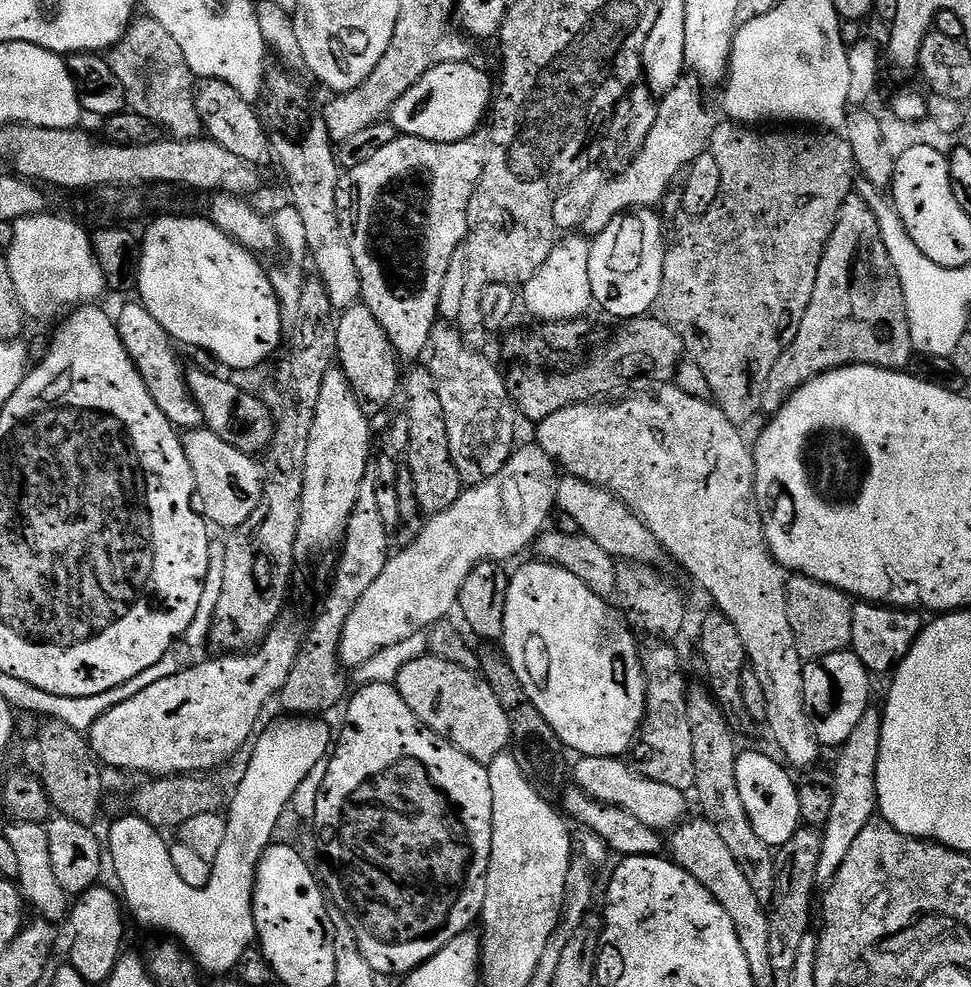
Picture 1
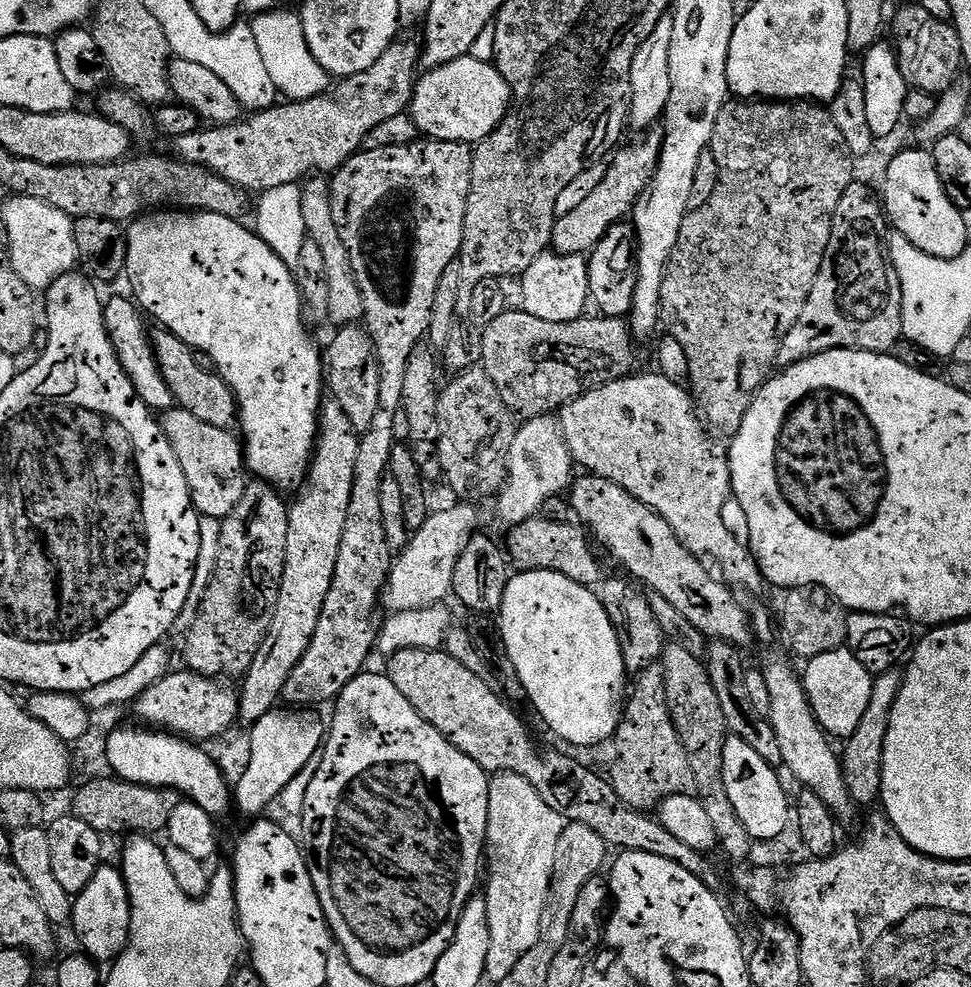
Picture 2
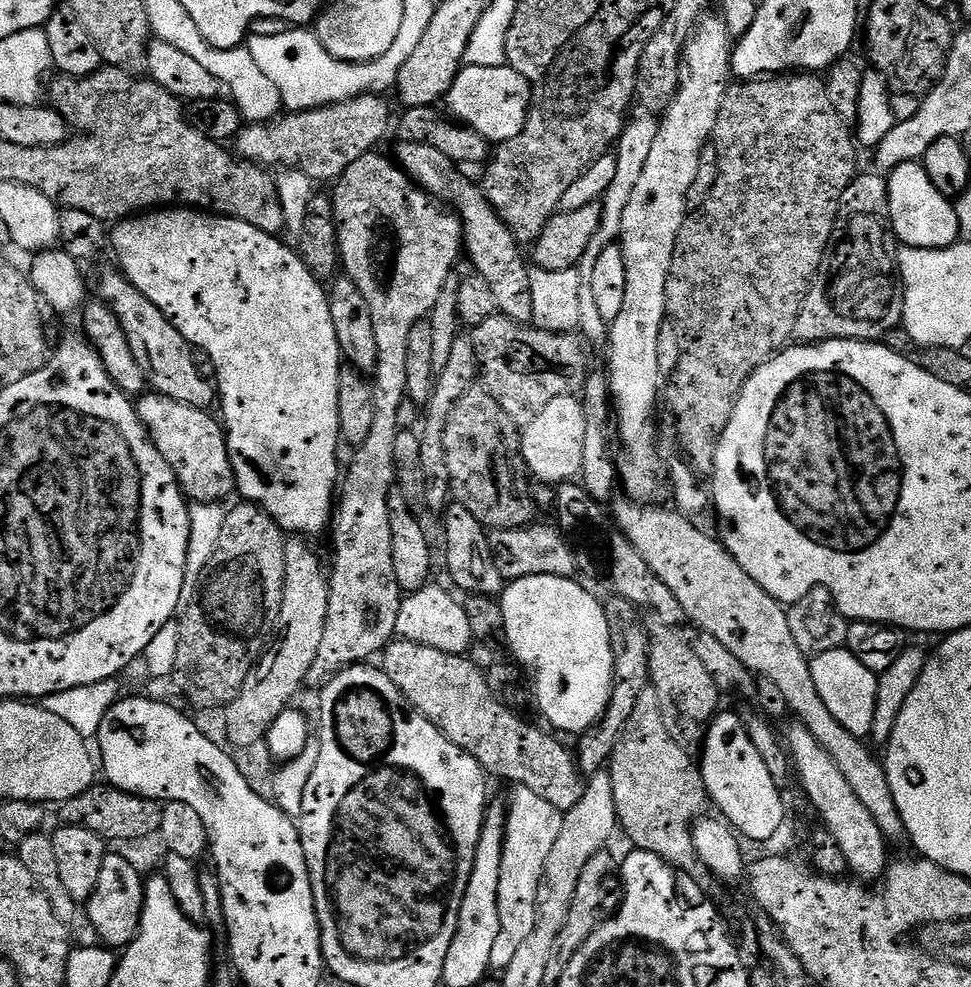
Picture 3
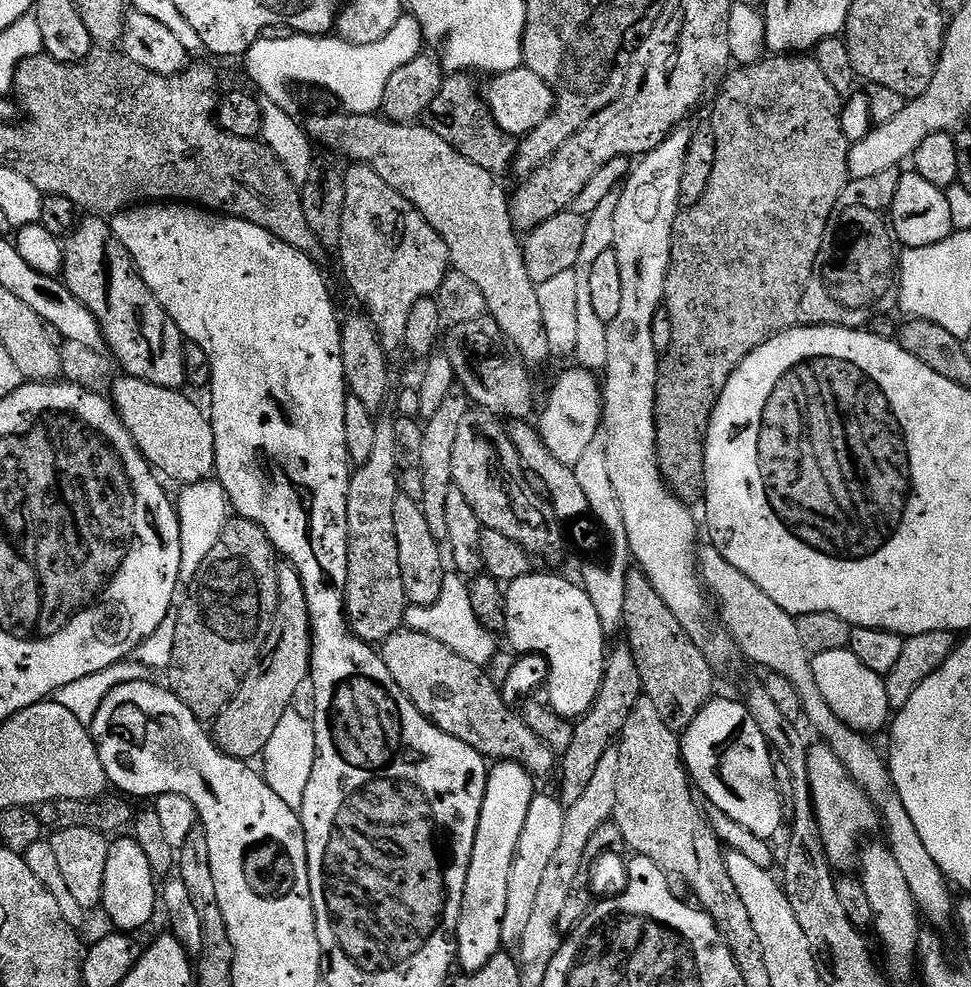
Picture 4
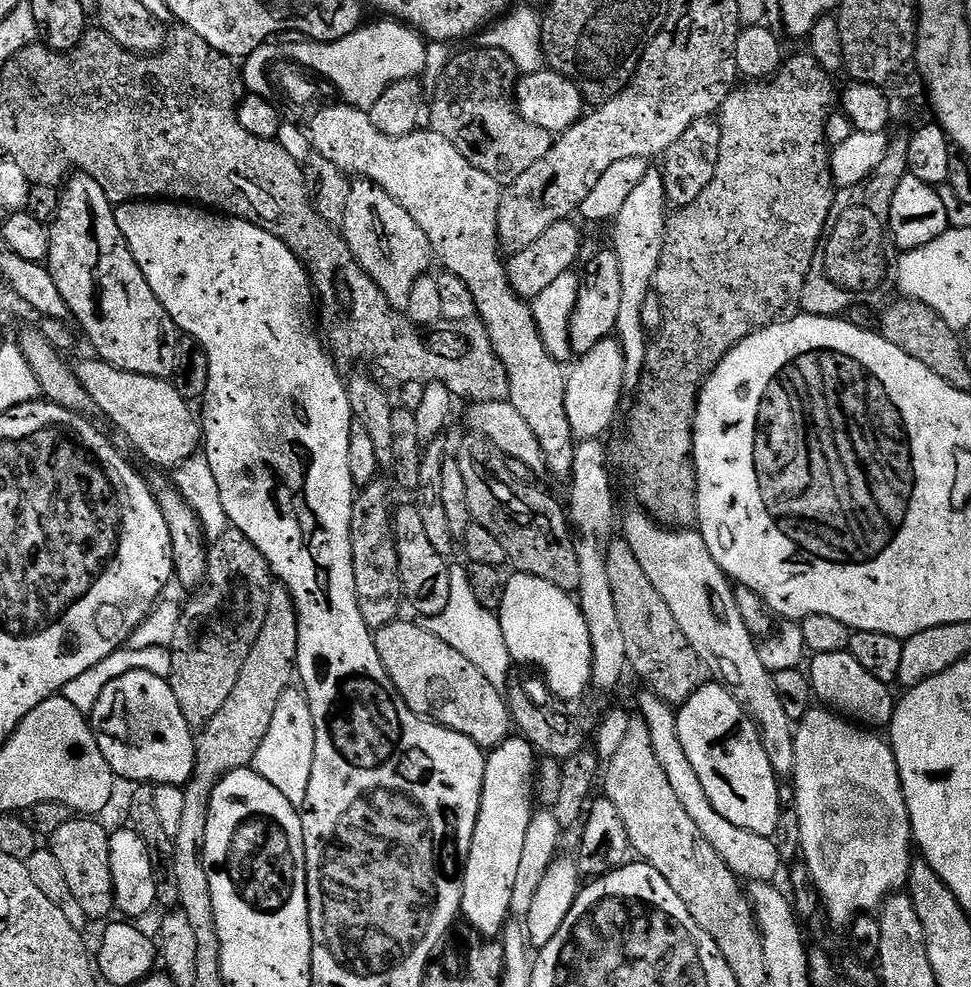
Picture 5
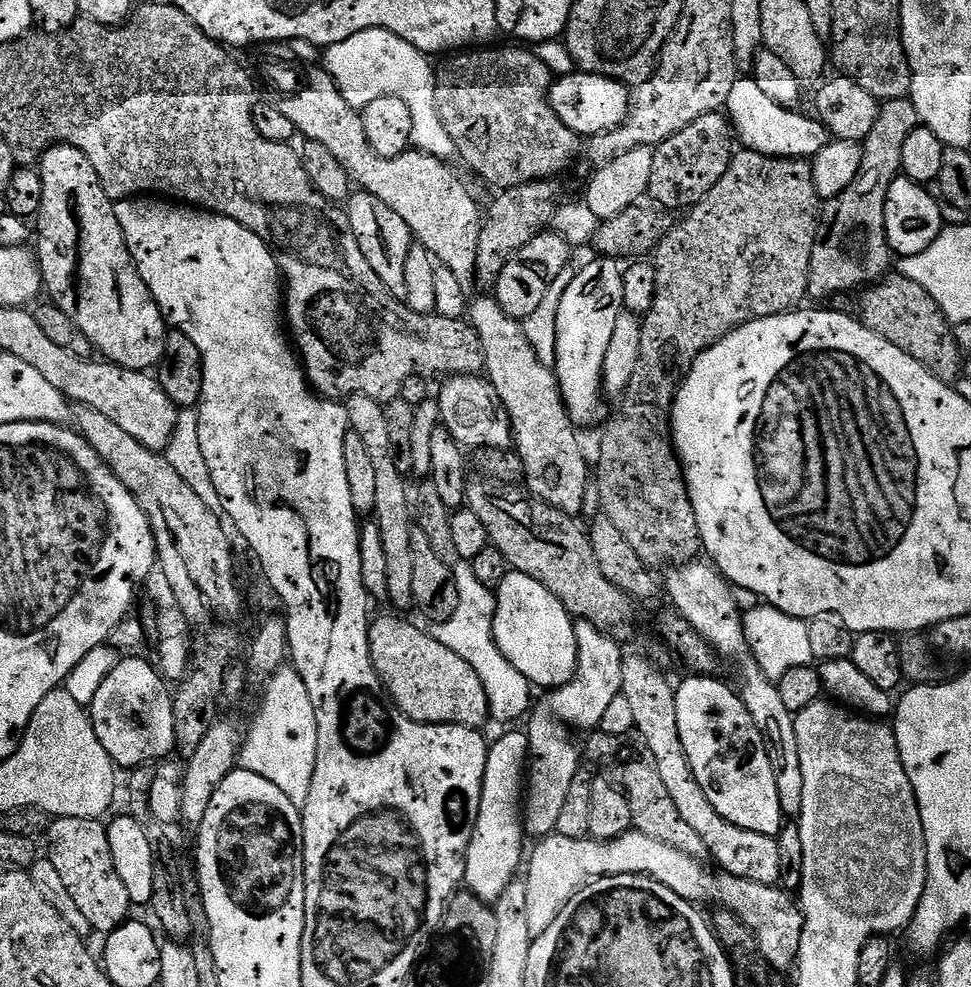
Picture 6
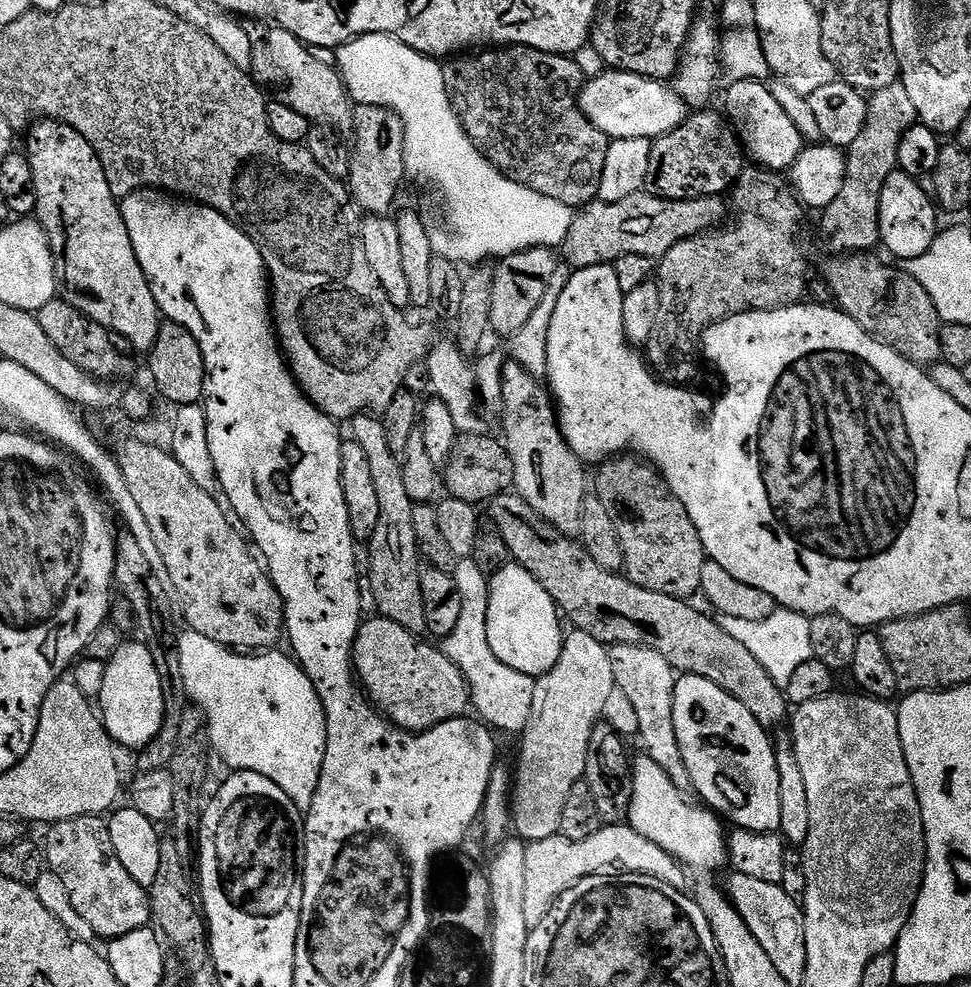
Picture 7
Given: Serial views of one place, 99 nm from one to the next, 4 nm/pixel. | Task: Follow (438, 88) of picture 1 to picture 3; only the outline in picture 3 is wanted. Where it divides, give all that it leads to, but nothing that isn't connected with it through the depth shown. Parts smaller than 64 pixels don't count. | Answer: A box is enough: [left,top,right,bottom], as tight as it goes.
[446,64,532,146]

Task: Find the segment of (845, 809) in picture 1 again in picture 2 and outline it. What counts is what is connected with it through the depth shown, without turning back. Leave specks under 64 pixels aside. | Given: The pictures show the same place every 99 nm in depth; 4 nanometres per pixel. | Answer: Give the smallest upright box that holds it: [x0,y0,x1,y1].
[843,670,901,805]

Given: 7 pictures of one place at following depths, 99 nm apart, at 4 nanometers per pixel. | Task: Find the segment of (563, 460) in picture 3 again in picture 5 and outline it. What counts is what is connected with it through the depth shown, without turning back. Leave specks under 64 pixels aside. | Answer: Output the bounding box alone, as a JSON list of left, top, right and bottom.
[566,338,626,441]

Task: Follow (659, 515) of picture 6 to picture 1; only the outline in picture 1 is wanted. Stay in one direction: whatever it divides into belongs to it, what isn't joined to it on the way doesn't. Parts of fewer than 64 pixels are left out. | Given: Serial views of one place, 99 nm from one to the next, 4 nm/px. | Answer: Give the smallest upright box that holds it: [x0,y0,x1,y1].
[658,122,856,426]

